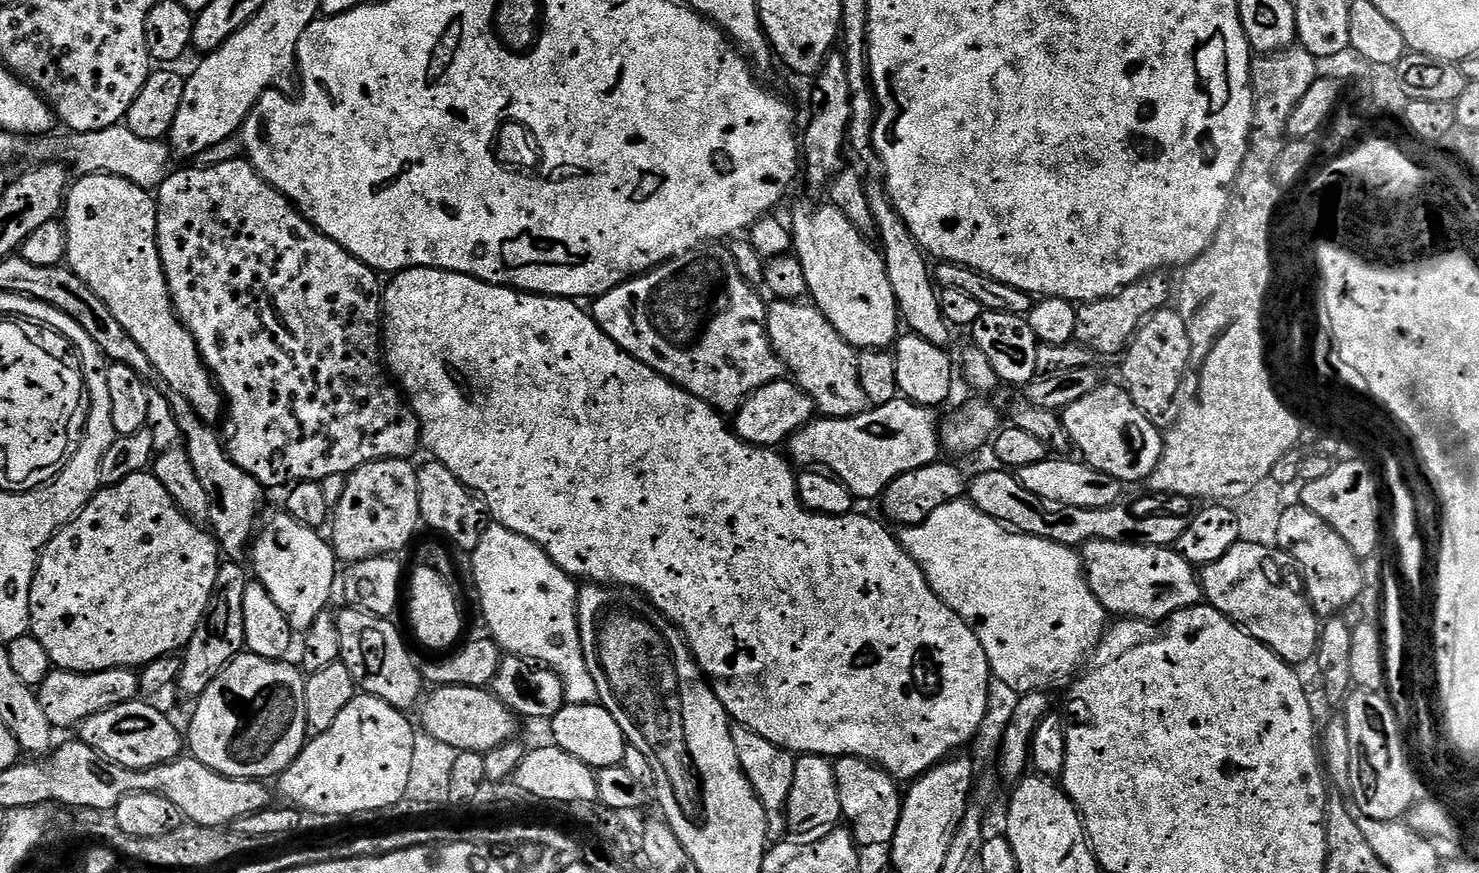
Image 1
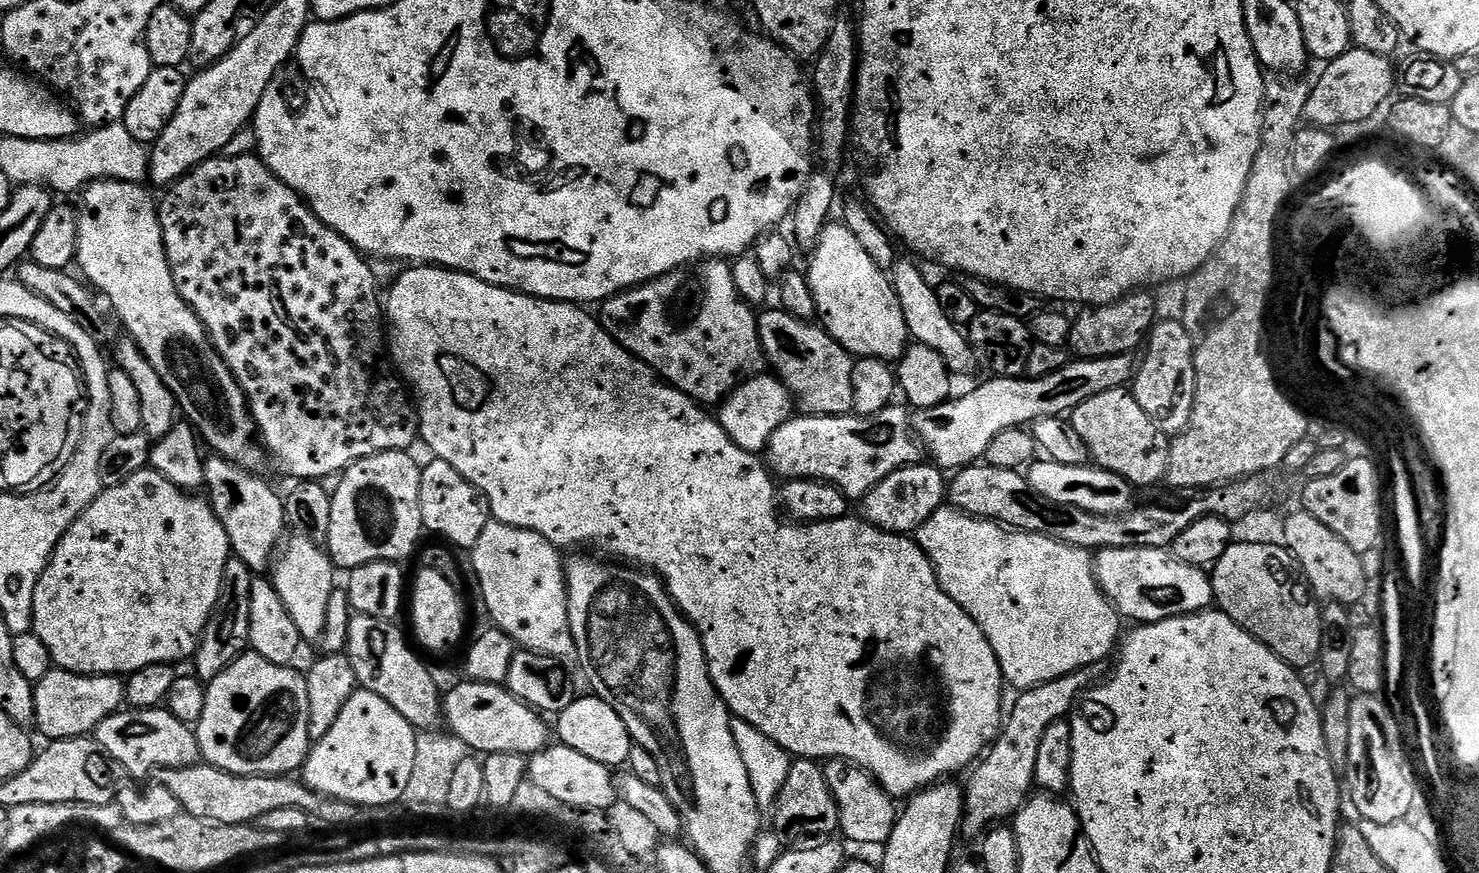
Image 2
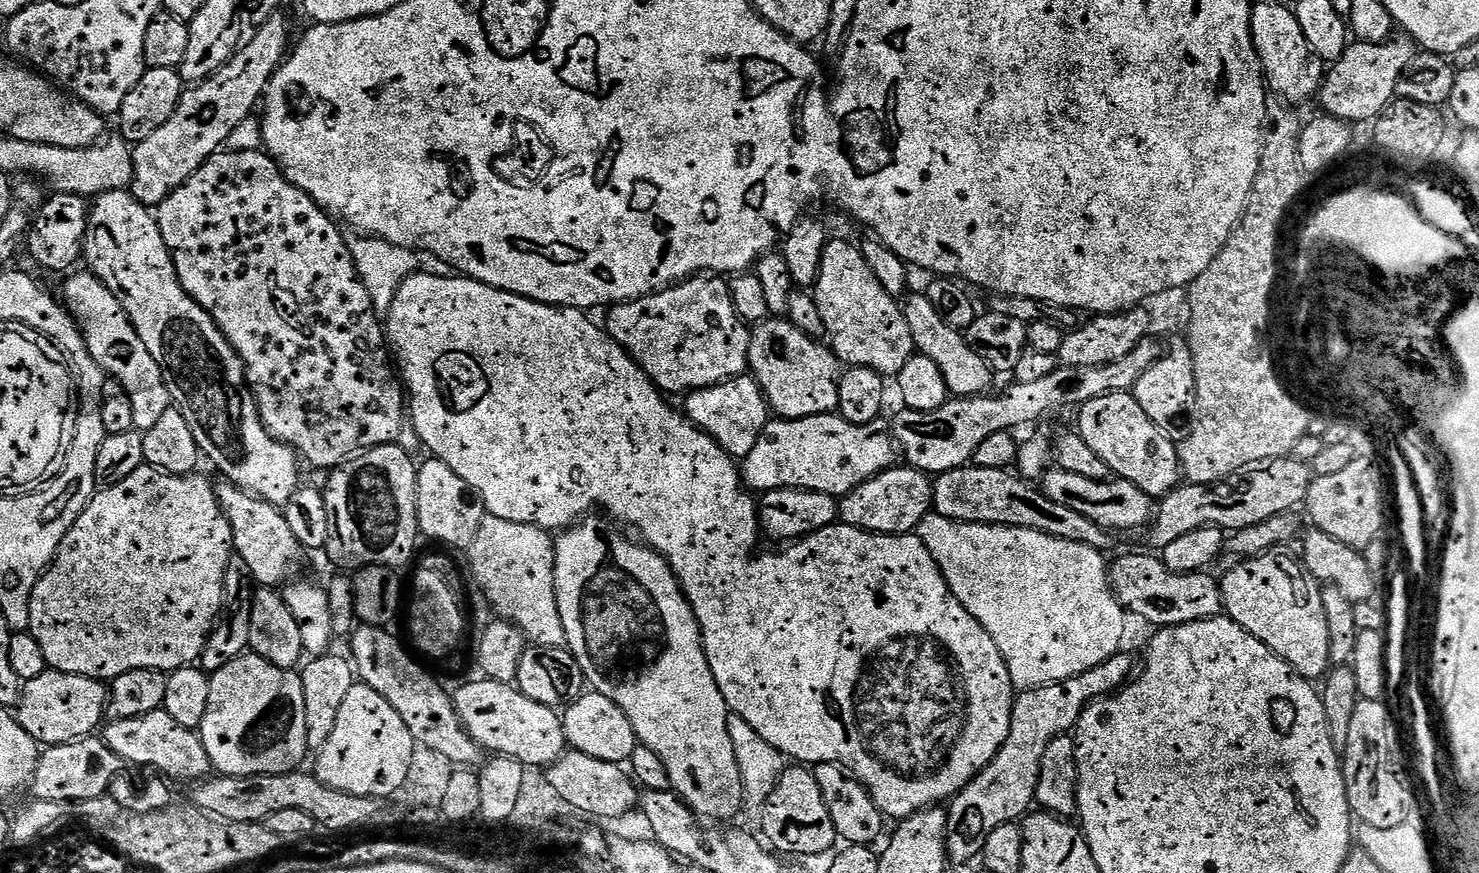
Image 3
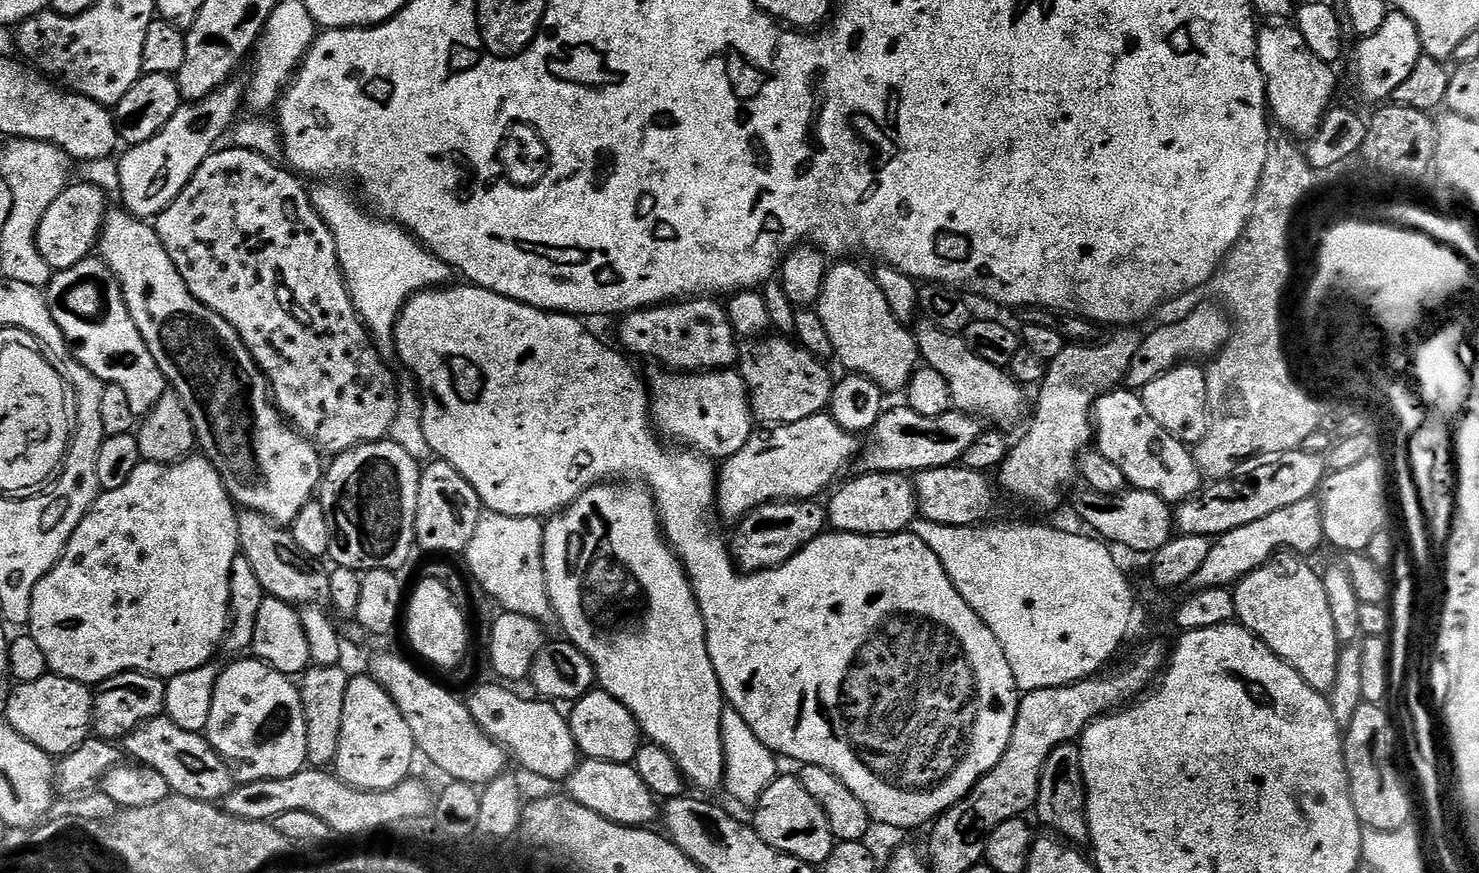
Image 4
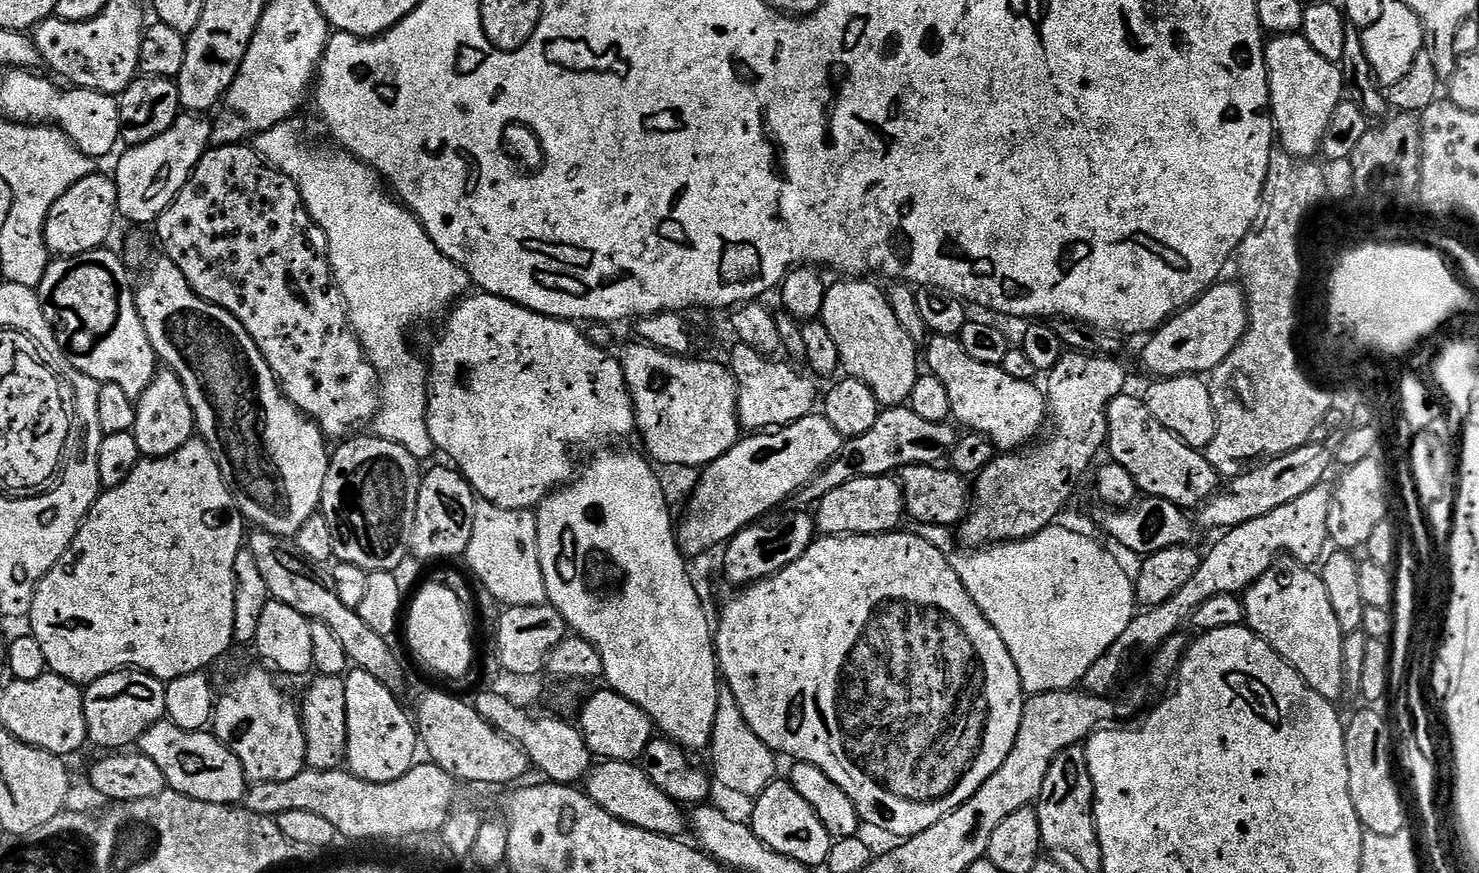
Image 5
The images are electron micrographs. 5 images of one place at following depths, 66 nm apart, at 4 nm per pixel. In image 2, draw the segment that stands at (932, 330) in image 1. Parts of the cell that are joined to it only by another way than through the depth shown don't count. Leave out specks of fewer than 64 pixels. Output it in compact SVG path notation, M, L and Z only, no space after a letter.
M897 259L890 269L890 279L900 299L902 318L906 318L909 337L915 343L930 346L930 350L934 350L934 354L946 362L949 372L959 374L970 371L972 367L977 367L978 361L968 345L967 335L957 324L950 322L950 318L946 318L946 310L942 310L942 302L938 302L933 281L928 281L923 270L915 264L917 261L912 260Z

